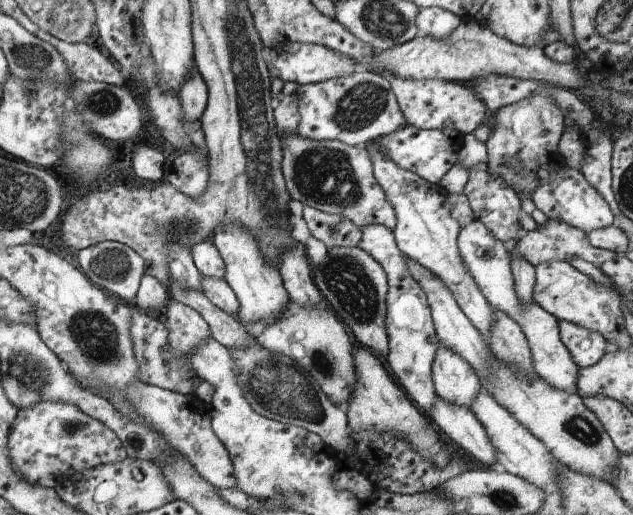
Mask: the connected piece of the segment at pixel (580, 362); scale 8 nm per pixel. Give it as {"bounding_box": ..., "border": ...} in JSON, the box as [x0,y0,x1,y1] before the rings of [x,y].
{"bounding_box":[558,320,607,368],"border":[[[558,320],[563,345],[580,368],[595,365],[605,354],[607,340],[599,332],[582,325]]]}

